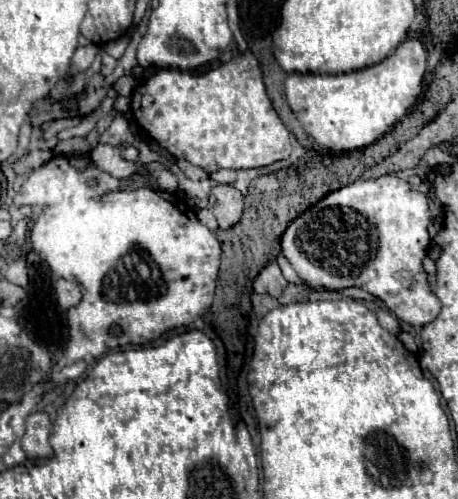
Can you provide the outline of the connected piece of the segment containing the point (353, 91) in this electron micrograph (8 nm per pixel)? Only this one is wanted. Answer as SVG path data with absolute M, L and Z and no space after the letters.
M417 38L405 40L383 62L349 74L289 74L285 94L291 110L309 134L333 154L357 150L387 134L417 102L423 88L427 52Z

